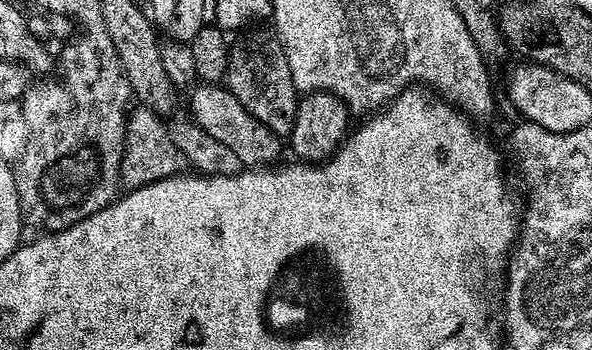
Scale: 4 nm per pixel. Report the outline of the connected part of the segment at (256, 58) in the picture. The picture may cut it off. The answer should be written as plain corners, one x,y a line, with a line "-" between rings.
275,34
248,35
231,44
228,53
228,73
226,76
228,92
262,125
270,128
275,135
291,136
294,129
298,92
294,77
290,77
290,61
286,61
284,46

